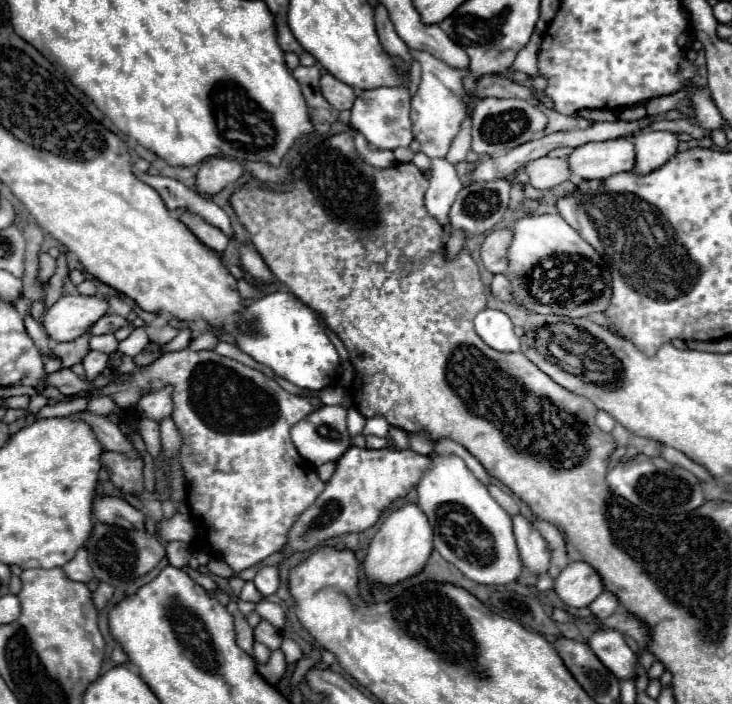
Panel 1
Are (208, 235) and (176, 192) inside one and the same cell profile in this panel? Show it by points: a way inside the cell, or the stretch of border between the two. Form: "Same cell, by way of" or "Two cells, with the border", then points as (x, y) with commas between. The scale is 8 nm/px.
Two cells, with the border (183, 211), (197, 214), (208, 224), (219, 228), (229, 239)

